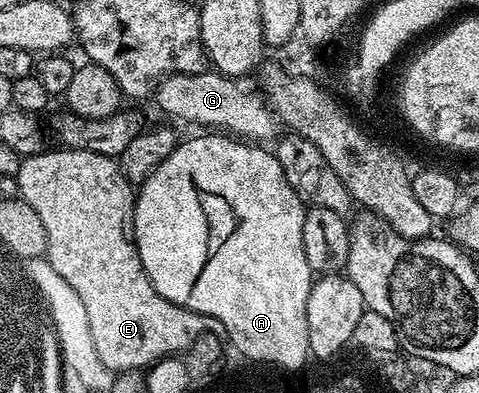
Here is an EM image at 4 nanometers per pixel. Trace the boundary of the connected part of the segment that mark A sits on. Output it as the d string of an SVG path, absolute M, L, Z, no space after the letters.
M204 132L201 138L187 138L158 164L158 168L139 187L136 196L136 209L132 211L132 232L138 248L138 256L142 260L142 268L146 276L154 284L154 288L166 300L184 306L195 314L205 314L215 318L217 323L232 330L232 337L246 347L249 352L255 352L256 364L272 363L278 365L280 360L296 366L296 362L304 355L304 306L312 291L314 275L306 260L306 252L302 244L302 224L304 223L305 203L290 188L282 168L278 164L275 153L271 149L263 150L263 145L249 144L220 132Z

